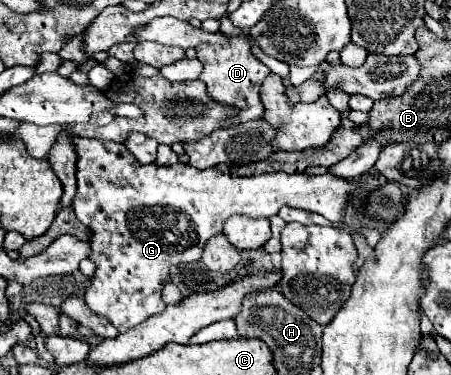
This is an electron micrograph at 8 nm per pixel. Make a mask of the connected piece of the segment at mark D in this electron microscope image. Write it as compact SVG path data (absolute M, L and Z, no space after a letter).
M245 35L245 37L229 37L229 45L223 45L223 47L205 47L205 45L197 47L197 59L203 63L203 73L199 75L199 79L205 81L209 95L217 103L239 107L239 115L231 121L225 121L221 127L231 127L231 125L239 125L239 123L263 117L259 89L271 71L265 63L261 63L251 53L253 43L255 43L253 37Z

